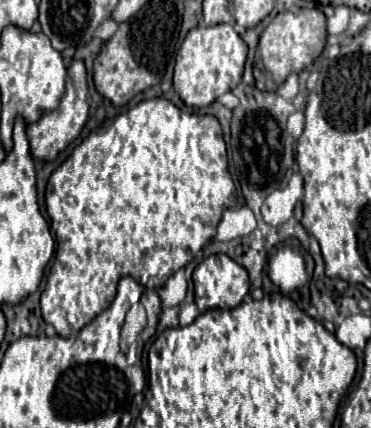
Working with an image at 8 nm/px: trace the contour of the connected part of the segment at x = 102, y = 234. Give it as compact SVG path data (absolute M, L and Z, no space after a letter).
M155 97L155 99L147 99L147 101L137 103L133 109L129 109L127 113L117 115L115 119L103 121L81 145L77 145L73 149L69 159L65 163L61 163L53 171L53 175L49 177L49 185L47 185L47 193L45 193L45 205L47 205L47 213L51 217L51 227L55 231L57 251L55 251L55 261L53 261L51 273L47 277L45 291L41 295L41 315L43 315L45 323L51 323L55 327L57 335L61 335L61 337L77 335L87 323L91 323L91 319L95 315L99 315L101 311L105 311L111 305L111 301L115 297L117 283L125 275L131 275L141 285L151 287L151 289L163 287L163 283L175 271L179 271L181 267L185 267L193 259L193 249L197 253L207 241L211 241L215 237L215 231L217 231L223 209L233 207L235 199L237 199L235 183L233 183L233 179L227 171L227 151L225 151L223 131L221 131L221 125L219 125L217 117L185 113L185 111L177 109L171 101L167 101L163 97Z

